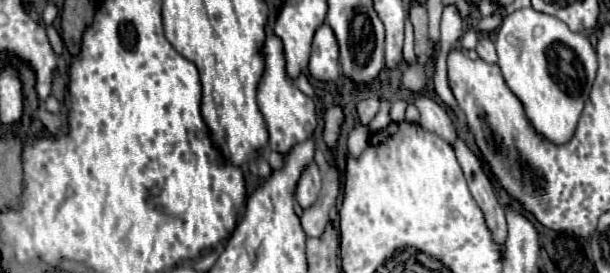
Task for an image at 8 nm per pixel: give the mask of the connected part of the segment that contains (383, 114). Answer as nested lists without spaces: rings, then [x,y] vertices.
[[[382,100],[382,108],[380,108],[380,112],[376,114],[376,118],[368,124],[368,128],[370,128],[370,132],[374,134],[374,132],[378,132],[378,130],[382,130],[382,128],[386,128],[392,120],[390,120],[390,116],[388,116],[388,102],[386,100]]]

